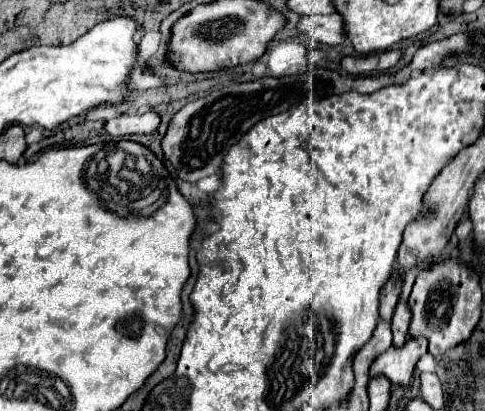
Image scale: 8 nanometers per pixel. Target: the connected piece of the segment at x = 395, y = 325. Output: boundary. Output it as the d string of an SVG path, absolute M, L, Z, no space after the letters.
M397 303L395 313L393 313L393 321L391 321L391 331L393 331L393 345L401 347L407 341L407 329L409 329L409 321L411 321L411 311L407 307L407 303Z

